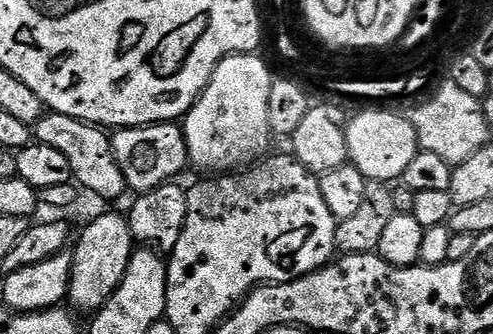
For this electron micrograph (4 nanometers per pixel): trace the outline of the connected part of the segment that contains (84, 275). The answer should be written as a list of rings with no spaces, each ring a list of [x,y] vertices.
[[[103,213],[84,227],[77,241],[78,237],[71,253],[71,283],[67,287],[67,297],[72,310],[80,309],[83,313],[94,315],[117,291],[129,267],[133,252],[131,228],[124,214]]]

